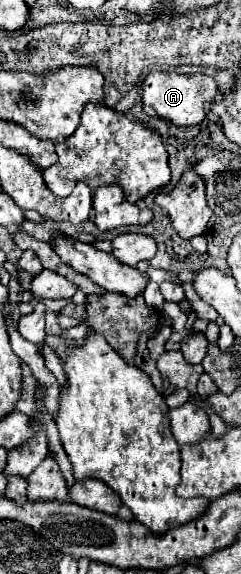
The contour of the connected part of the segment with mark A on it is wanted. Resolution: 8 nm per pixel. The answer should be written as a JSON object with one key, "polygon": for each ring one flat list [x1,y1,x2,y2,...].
{"polygon":[[149,73,141,87,141,99,143,99,143,111,151,117,167,119,181,127,193,127,199,125,205,119,203,105,207,101,213,101,219,93,215,79,207,75,181,75,181,73]]}

